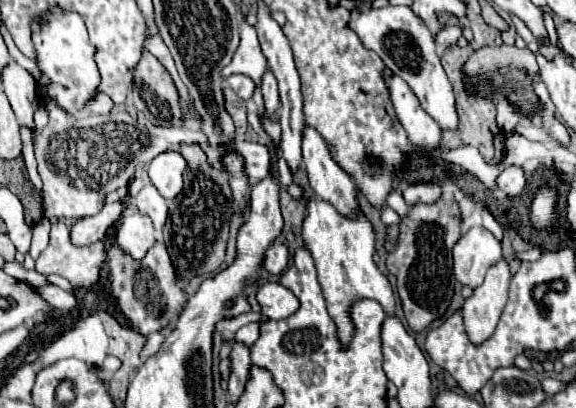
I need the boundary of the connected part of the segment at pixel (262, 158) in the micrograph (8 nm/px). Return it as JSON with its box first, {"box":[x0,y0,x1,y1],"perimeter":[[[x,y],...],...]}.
{"box":[35,108,269,218],"perimeter":[[[49,108],[49,124],[43,128],[43,132],[39,132],[37,140],[35,140],[35,156],[39,162],[39,176],[43,180],[43,210],[47,218],[85,218],[85,216],[95,216],[103,204],[105,204],[105,196],[121,186],[127,186],[129,180],[133,178],[135,170],[141,164],[151,162],[155,156],[159,156],[161,152],[167,152],[171,146],[179,148],[181,144],[199,144],[201,150],[207,154],[209,164],[213,164],[213,168],[225,172],[223,166],[223,156],[227,152],[237,152],[239,156],[243,156],[245,160],[245,174],[249,176],[250,183],[263,180],[269,174],[269,150],[263,144],[253,144],[253,142],[245,142],[235,138],[231,144],[209,144],[207,136],[199,130],[197,122],[189,124],[189,126],[169,126],[169,128],[161,128],[161,126],[151,126],[151,134],[149,134],[149,126],[141,126],[135,118],[131,118],[129,114],[109,114],[109,116],[87,116],[87,120],[79,120],[79,118],[65,118],[65,112],[59,108]]]}

